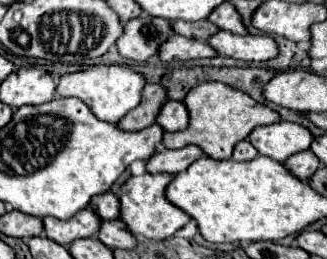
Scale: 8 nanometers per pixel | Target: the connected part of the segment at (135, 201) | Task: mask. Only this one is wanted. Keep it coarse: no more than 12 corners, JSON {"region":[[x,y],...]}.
{"region":[[171,174],[131,176],[121,220],[135,236],[171,238],[191,216],[165,196]]}

